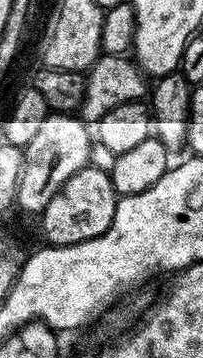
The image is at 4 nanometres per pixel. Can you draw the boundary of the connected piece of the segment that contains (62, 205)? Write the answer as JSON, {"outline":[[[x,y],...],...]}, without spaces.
{"outline":[[[91,165],[84,167],[48,200],[48,208],[42,210],[40,221],[45,241],[51,246],[67,246],[100,236],[112,224],[112,216],[116,216],[119,197],[109,173]]]}

